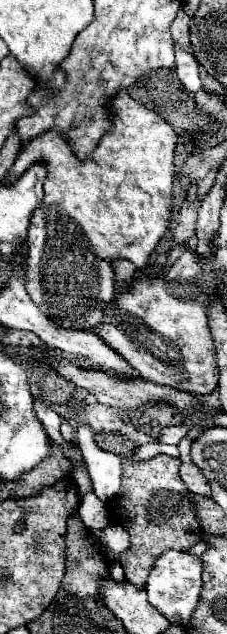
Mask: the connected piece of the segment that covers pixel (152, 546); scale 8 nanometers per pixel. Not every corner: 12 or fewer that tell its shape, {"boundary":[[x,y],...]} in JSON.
{"boundary":[[100,436],[120,454],[110,518],[130,532],[118,558],[144,588],[166,550],[202,540],[180,458],[130,462],[134,442]]}

